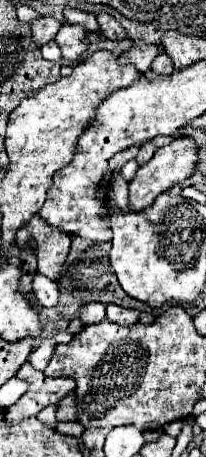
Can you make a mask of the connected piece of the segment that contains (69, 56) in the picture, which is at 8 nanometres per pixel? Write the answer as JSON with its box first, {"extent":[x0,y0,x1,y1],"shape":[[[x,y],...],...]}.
{"extent":[55,25,89,63],"shape":[[[63,25],[59,35],[55,37],[55,41],[59,43],[63,59],[67,63],[77,61],[87,51],[87,47],[89,47],[87,31],[81,25]]]}

